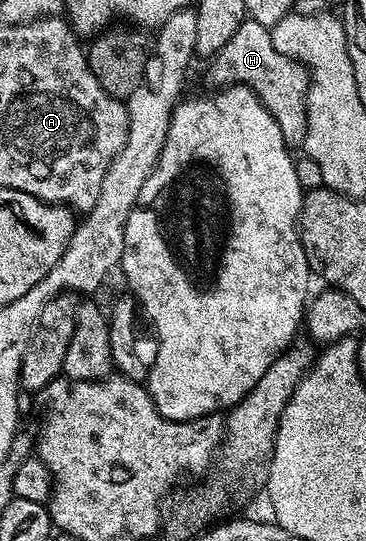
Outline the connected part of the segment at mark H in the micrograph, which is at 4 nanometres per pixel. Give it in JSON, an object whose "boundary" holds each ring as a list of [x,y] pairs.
{"boundary":[[[246,20],[237,27],[237,31],[210,58],[212,86],[244,85],[259,96],[267,110],[277,119],[277,127],[281,127],[281,135],[288,147],[302,146],[307,130],[307,96],[311,86],[311,77],[307,68],[297,59],[289,55],[281,55],[277,47],[273,47],[273,39],[268,26],[253,20]]]}

